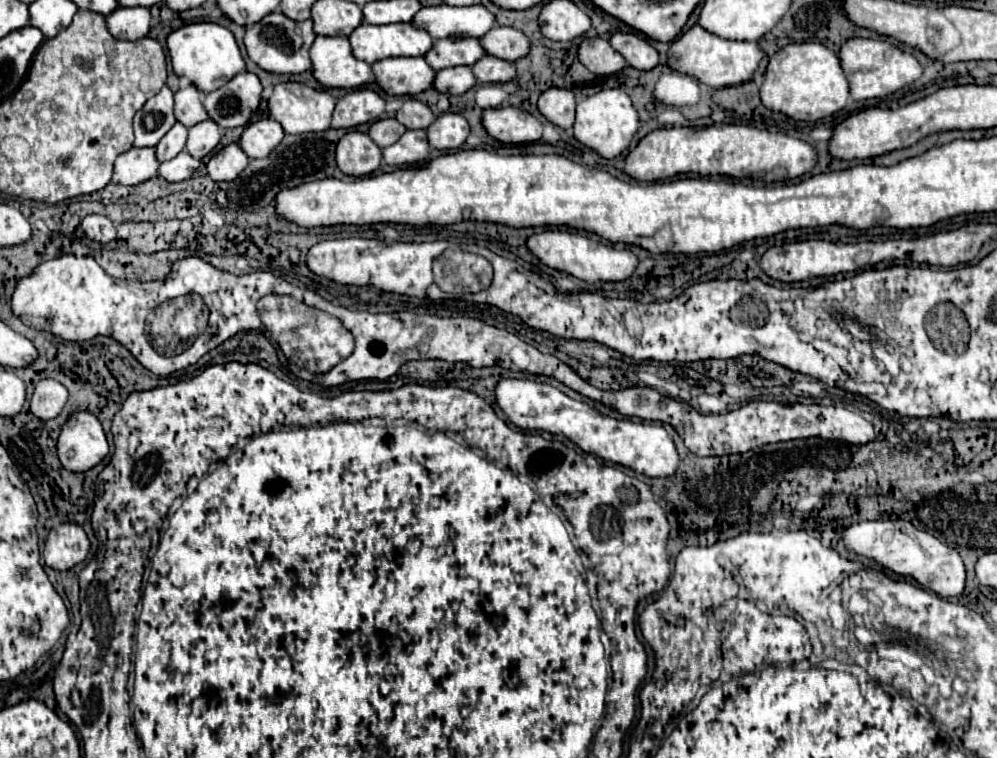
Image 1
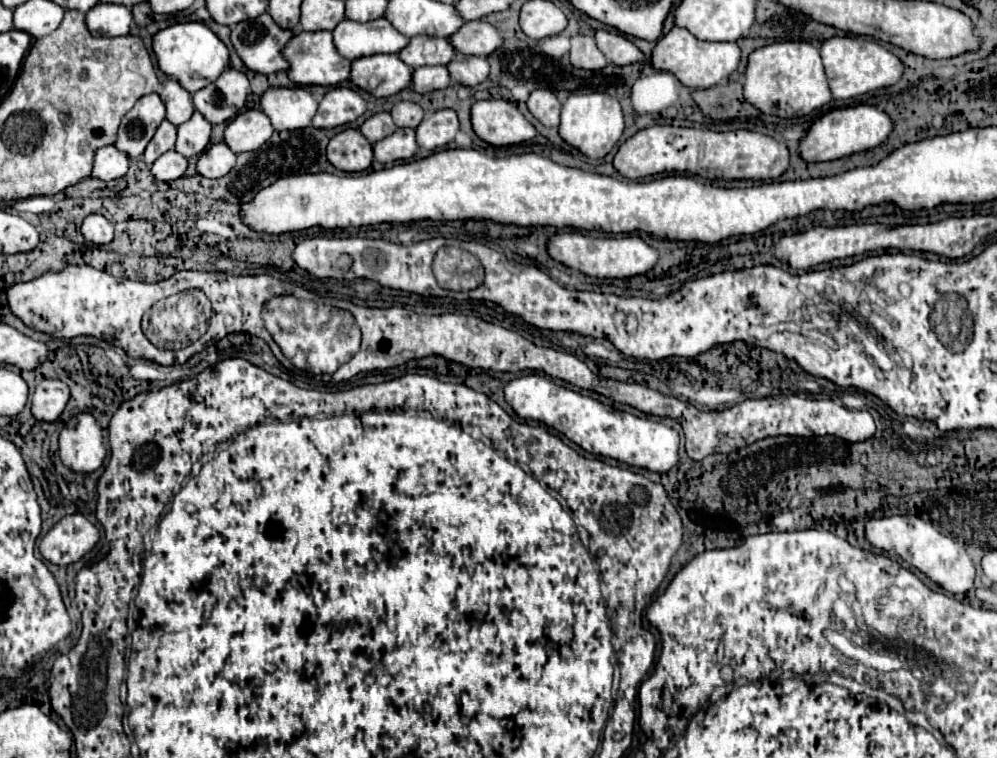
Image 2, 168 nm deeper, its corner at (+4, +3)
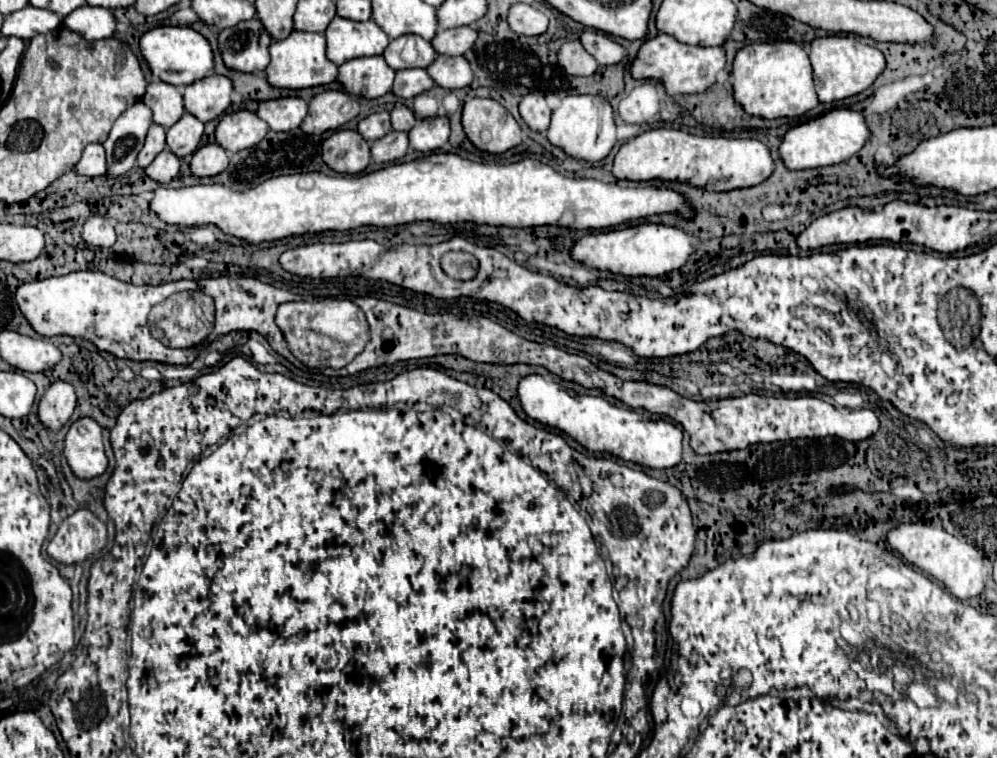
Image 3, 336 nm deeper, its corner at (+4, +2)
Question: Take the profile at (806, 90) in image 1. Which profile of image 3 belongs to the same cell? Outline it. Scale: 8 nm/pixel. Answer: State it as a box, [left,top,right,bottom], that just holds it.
[732,42,820,120]

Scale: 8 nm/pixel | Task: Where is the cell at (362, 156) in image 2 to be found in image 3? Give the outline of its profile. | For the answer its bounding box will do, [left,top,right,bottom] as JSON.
[322,130,370,174]

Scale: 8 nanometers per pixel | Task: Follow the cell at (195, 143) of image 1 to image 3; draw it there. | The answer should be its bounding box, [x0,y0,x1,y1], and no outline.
[166,112,204,158]

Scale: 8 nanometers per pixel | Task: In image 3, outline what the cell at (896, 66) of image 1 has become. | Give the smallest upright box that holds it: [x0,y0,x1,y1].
[808,36,886,102]

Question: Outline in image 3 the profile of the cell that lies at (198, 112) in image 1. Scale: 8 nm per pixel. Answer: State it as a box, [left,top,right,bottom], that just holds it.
[142,82,186,128]

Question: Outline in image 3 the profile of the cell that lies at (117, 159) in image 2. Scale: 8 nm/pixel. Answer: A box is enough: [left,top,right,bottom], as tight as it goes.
[74,144,106,176]

